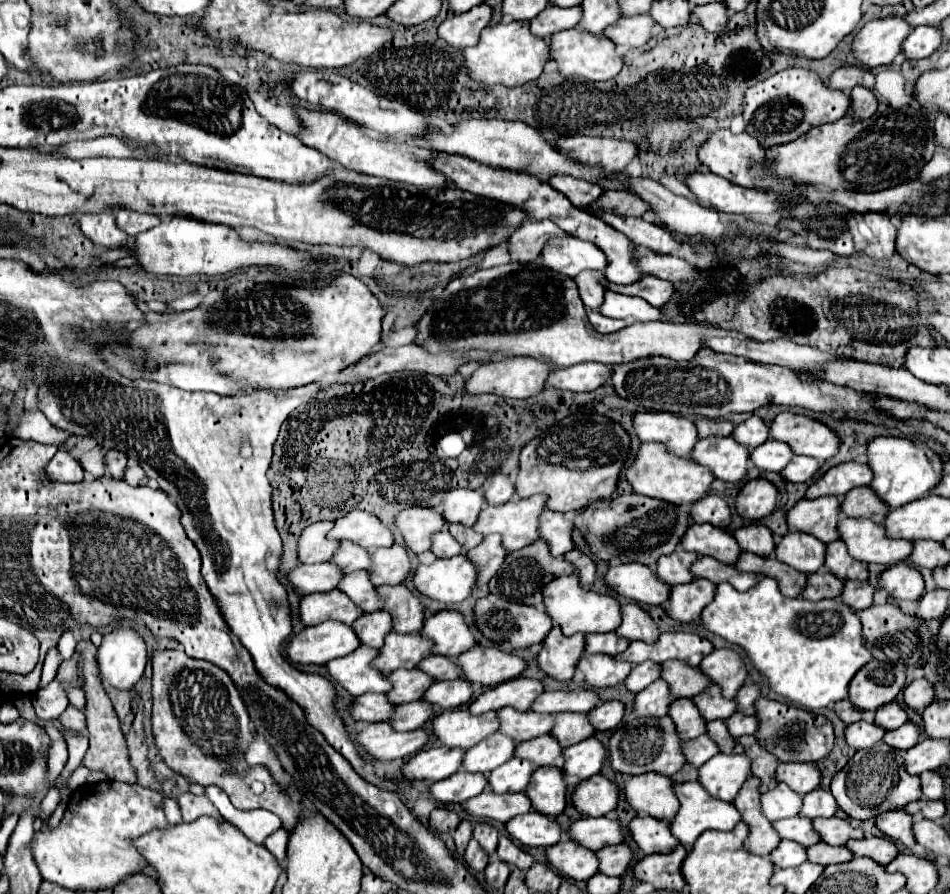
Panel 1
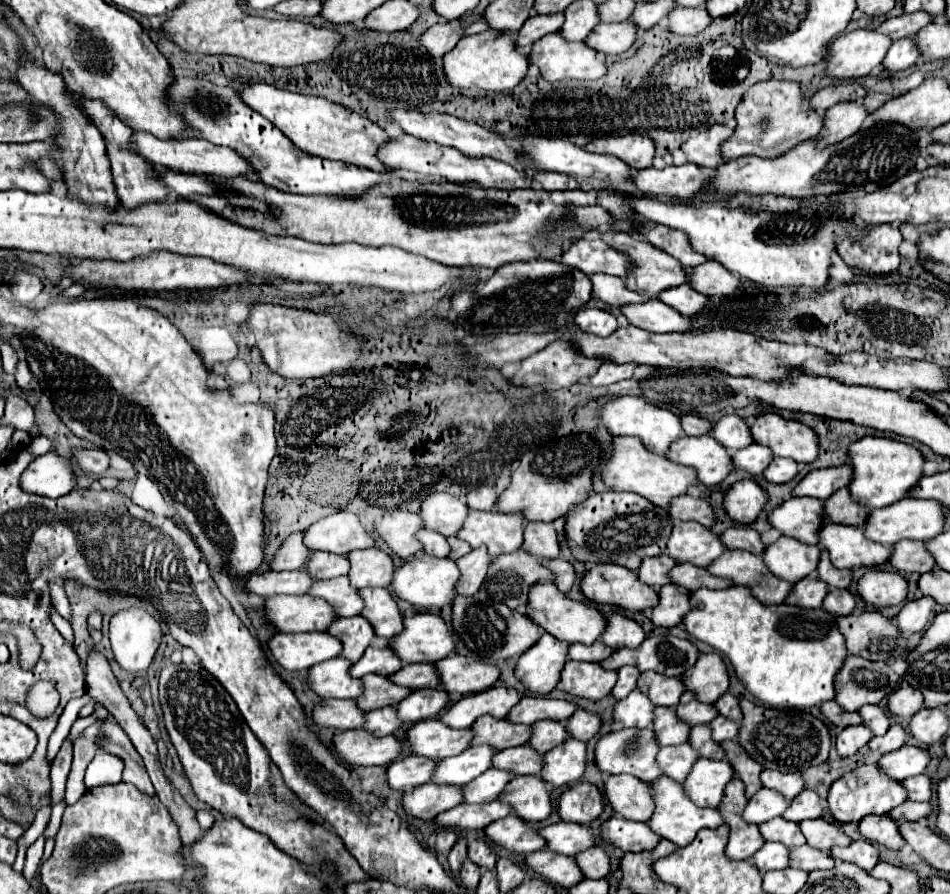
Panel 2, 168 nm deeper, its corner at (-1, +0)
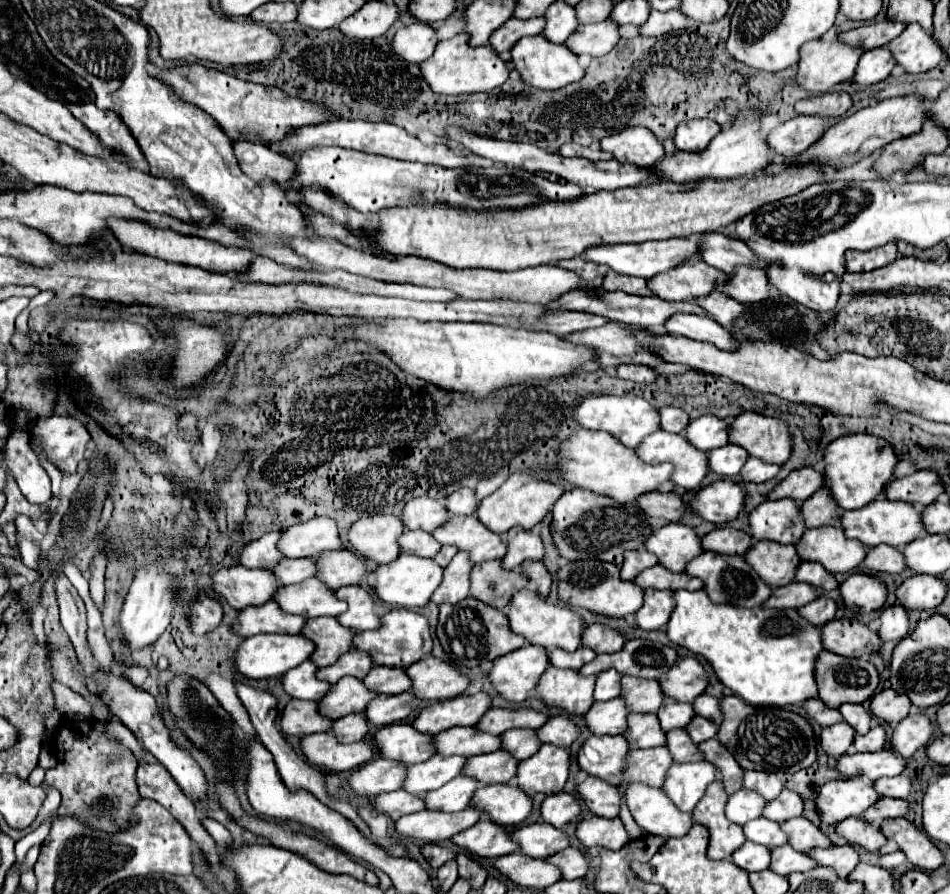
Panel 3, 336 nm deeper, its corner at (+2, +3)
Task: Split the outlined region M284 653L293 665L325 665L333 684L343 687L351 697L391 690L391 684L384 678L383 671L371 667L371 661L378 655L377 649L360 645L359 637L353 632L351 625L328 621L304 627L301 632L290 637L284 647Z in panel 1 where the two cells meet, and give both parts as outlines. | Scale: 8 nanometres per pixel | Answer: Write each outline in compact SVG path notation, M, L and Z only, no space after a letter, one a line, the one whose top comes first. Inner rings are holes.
M328 621L316 626L304 627L301 632L293 634L284 647L284 653L293 665L327 665L334 658L352 654L358 646L360 646L359 637L353 632L351 625Z
M360 645L352 654L329 661L325 668L333 684L343 687L351 697L386 693L391 690L390 682L384 678L383 671L371 667L377 655L377 649Z

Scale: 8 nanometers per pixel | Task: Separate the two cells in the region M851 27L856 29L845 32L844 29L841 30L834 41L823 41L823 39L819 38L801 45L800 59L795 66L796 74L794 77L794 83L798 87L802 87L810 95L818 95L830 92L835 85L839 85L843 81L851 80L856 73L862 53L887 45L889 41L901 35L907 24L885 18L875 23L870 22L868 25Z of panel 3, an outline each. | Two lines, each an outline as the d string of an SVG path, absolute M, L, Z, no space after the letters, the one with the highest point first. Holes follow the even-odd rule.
M885 18L875 23L870 22L868 25L855 25L851 27L855 27L856 29L845 32L844 29L841 30L839 35L837 35L836 41L868 51L883 47L889 41L892 41L892 39L896 39L898 35L901 35L905 27L907 27L907 24Z
M819 38L814 41L808 41L808 43L801 45L800 59L795 66L794 83L798 87L802 87L810 95L828 93L835 85L852 79L856 73L862 53L864 53L864 49L852 47L836 40L823 41L823 39Z

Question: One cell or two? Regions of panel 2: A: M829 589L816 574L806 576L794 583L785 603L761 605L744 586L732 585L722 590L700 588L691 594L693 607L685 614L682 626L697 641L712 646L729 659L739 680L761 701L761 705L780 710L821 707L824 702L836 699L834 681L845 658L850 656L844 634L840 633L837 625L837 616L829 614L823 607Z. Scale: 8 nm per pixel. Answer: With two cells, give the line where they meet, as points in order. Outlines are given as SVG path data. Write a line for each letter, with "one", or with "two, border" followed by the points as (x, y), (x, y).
A: two, border (785, 603), (801, 607), (822, 607)

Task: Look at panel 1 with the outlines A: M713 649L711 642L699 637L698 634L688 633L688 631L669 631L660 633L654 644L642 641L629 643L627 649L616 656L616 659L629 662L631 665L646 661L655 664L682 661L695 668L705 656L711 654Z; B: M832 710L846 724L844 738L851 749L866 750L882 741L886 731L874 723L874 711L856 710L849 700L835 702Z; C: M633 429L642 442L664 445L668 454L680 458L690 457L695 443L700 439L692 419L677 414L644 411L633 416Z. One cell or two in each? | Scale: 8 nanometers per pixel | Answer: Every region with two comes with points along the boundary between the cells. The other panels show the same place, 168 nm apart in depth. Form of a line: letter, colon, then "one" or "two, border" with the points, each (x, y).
A: one
B: two, border (873, 723), (861, 719), (846, 725)
C: one

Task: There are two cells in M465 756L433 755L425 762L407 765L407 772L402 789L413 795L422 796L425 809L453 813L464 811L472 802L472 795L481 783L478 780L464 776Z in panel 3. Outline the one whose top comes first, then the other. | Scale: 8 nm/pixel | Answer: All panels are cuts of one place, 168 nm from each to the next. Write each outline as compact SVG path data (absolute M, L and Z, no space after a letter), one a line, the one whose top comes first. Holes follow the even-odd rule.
M436 754L425 762L407 765L402 789L413 795L424 796L463 774L466 762L465 756Z
M461 774L449 783L445 783L445 786L424 794L423 804L425 804L425 809L430 811L443 811L444 813L464 811L470 806L473 792L479 786L481 783L478 783L478 780Z

